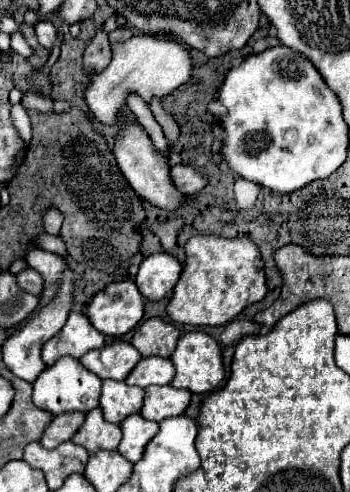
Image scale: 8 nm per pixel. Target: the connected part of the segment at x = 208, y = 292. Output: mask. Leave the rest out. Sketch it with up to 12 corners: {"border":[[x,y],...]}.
{"border":[[192,236],[168,302],[222,326],[266,296],[250,238]]}

